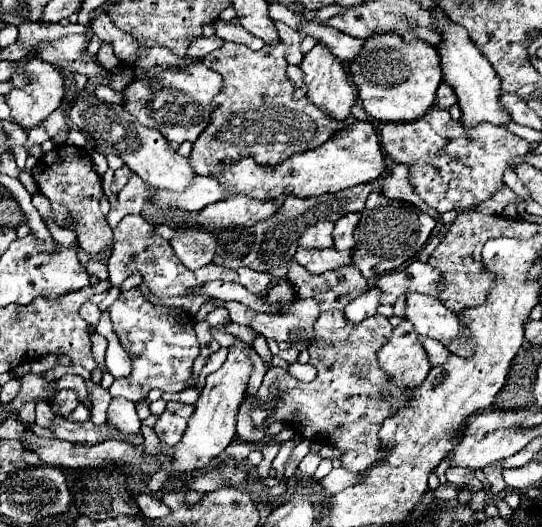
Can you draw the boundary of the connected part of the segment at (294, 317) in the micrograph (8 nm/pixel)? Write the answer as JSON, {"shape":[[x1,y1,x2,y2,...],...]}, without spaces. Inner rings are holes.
{"shape":[[309,297,309,299,297,299,297,303,293,303,287,311,279,313,279,315,269,315,269,313,257,313,257,311,251,311,247,309,245,305,237,303,237,301,227,301,225,303,229,315,231,315,231,321,233,323,239,323,239,325,251,325,257,333,265,335,267,339,275,339,275,341,283,341,291,347,295,347,297,351,303,351,307,349,307,345,315,339,315,331,313,331,313,323,317,321,319,317,319,303]]}

